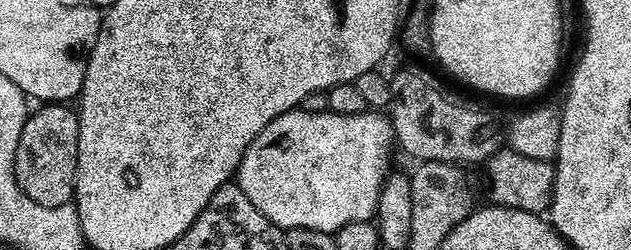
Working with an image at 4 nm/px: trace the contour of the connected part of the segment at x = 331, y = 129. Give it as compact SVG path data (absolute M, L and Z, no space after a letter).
M294 110L279 114L245 148L235 182L251 198L259 210L278 228L306 228L337 232L347 222L373 220L385 177L391 171L389 155L395 152L393 121L377 110L363 114L335 114L334 112L303 112Z

